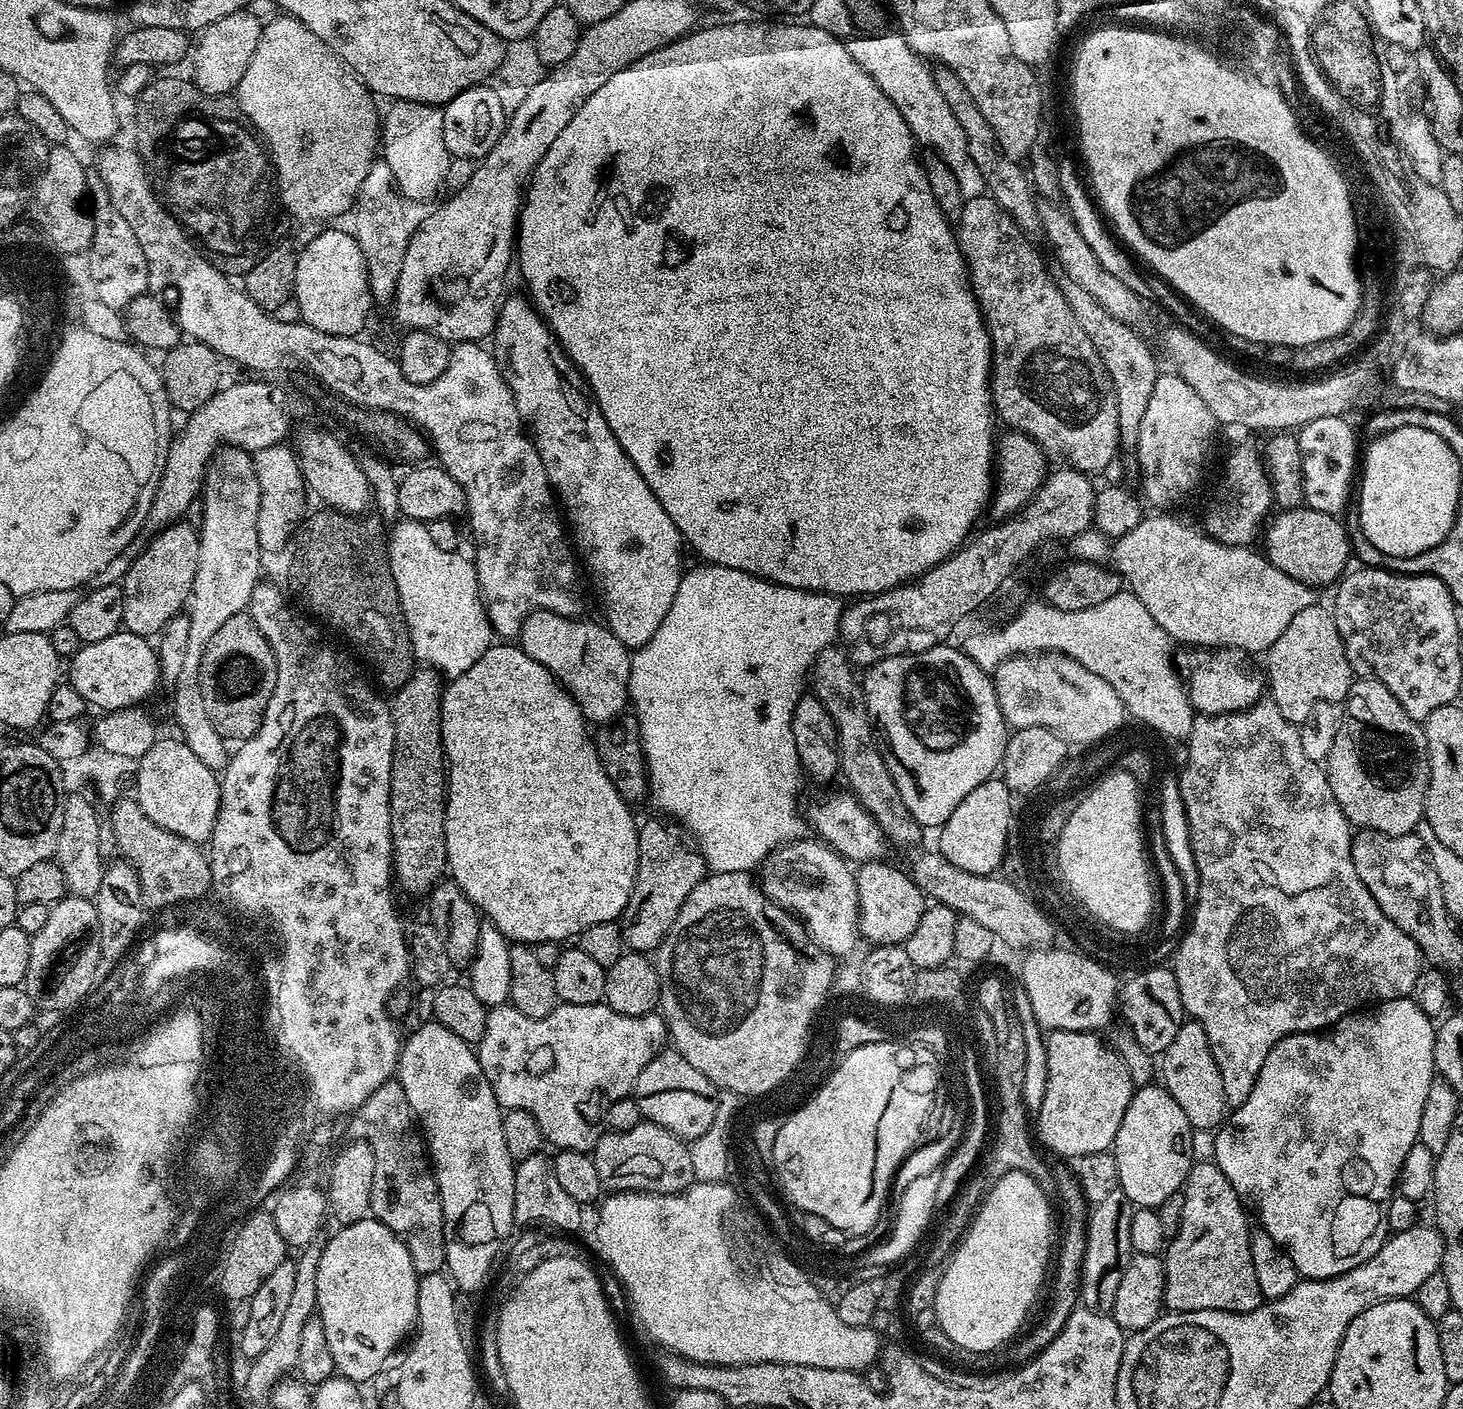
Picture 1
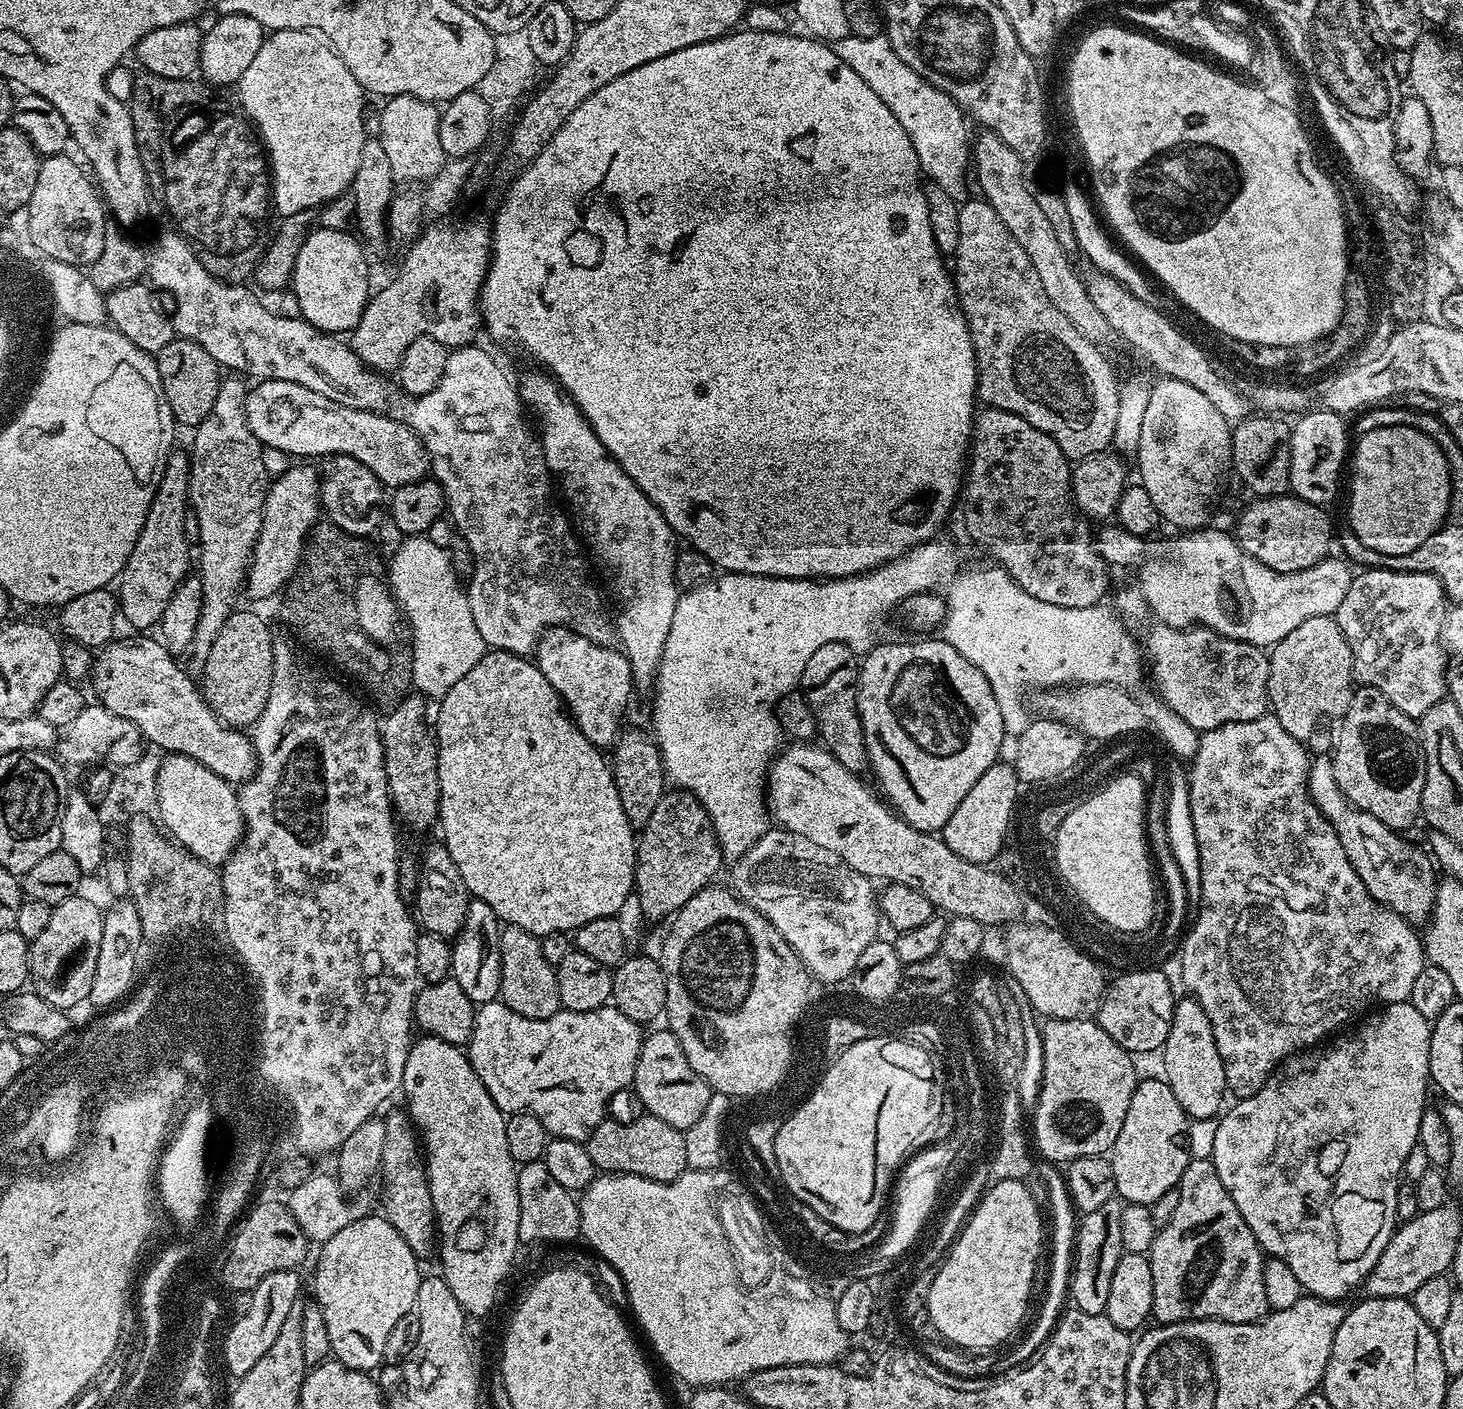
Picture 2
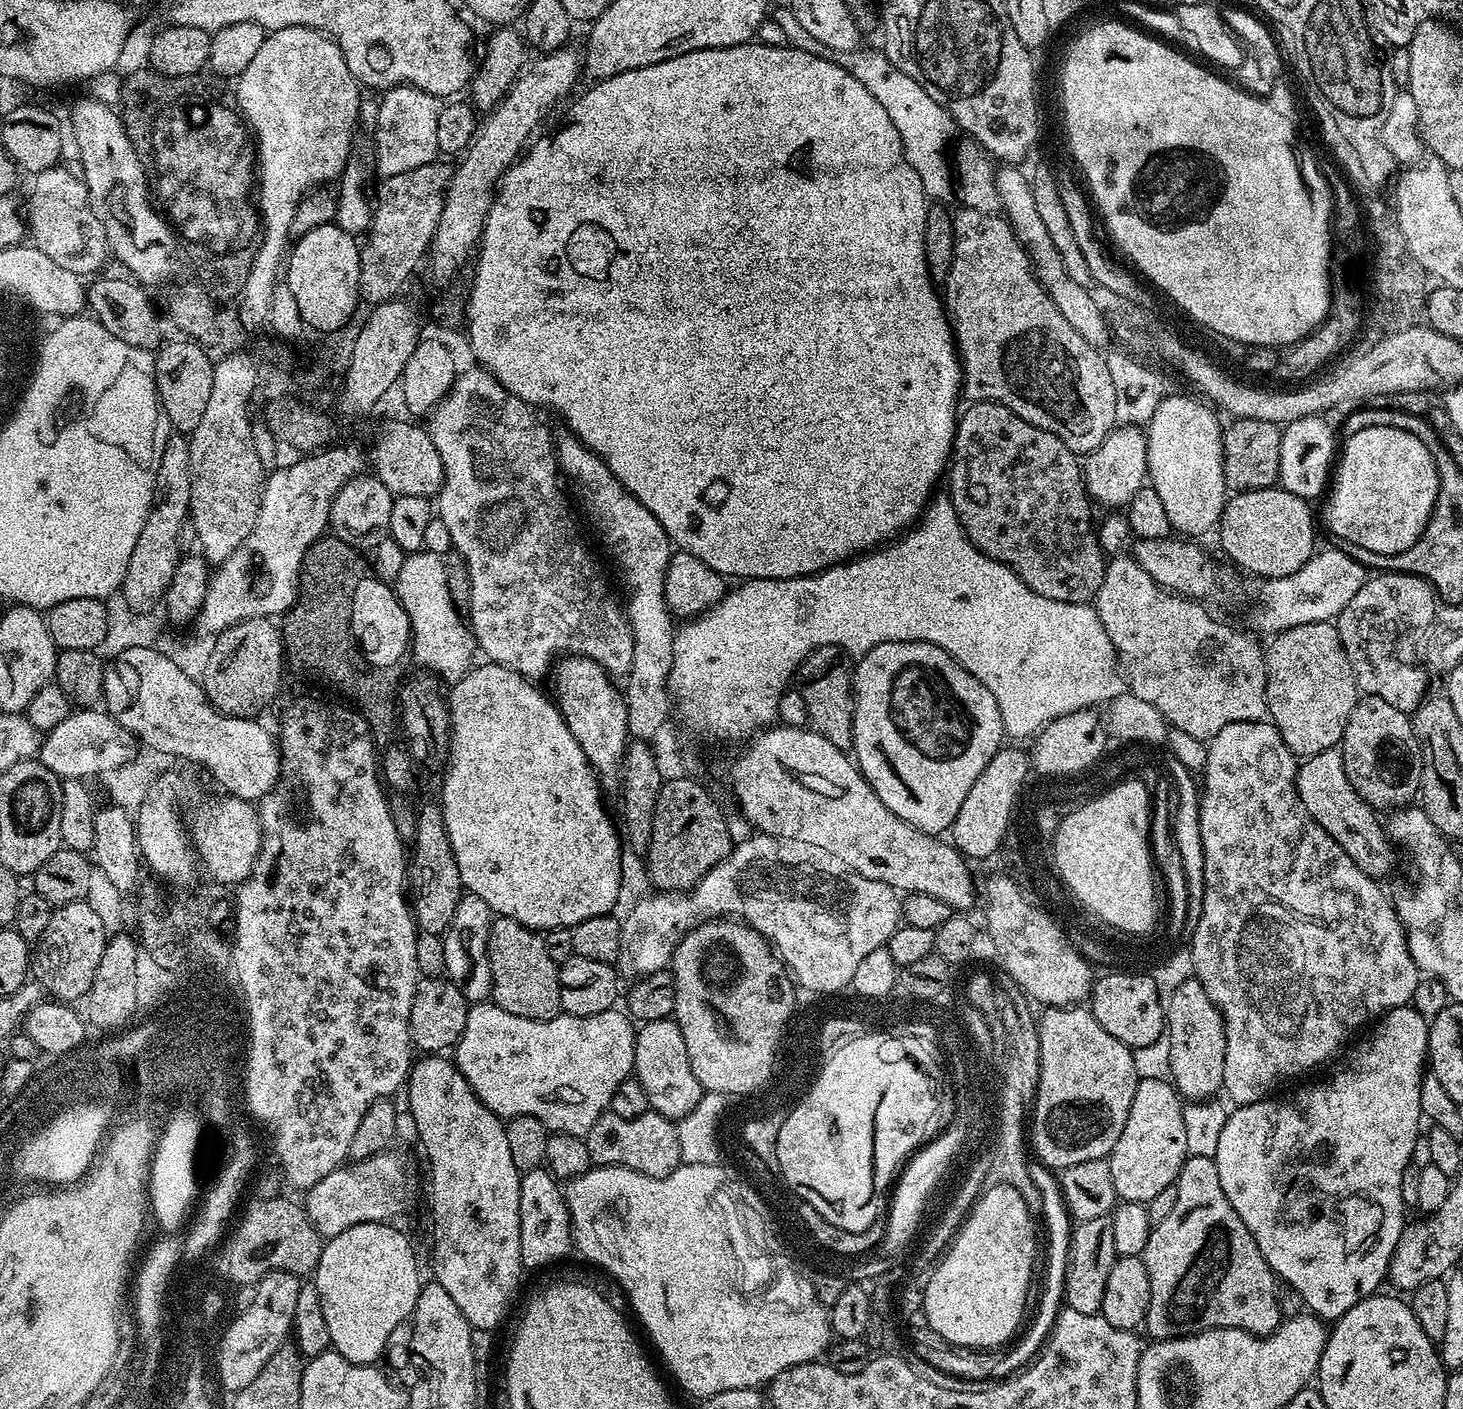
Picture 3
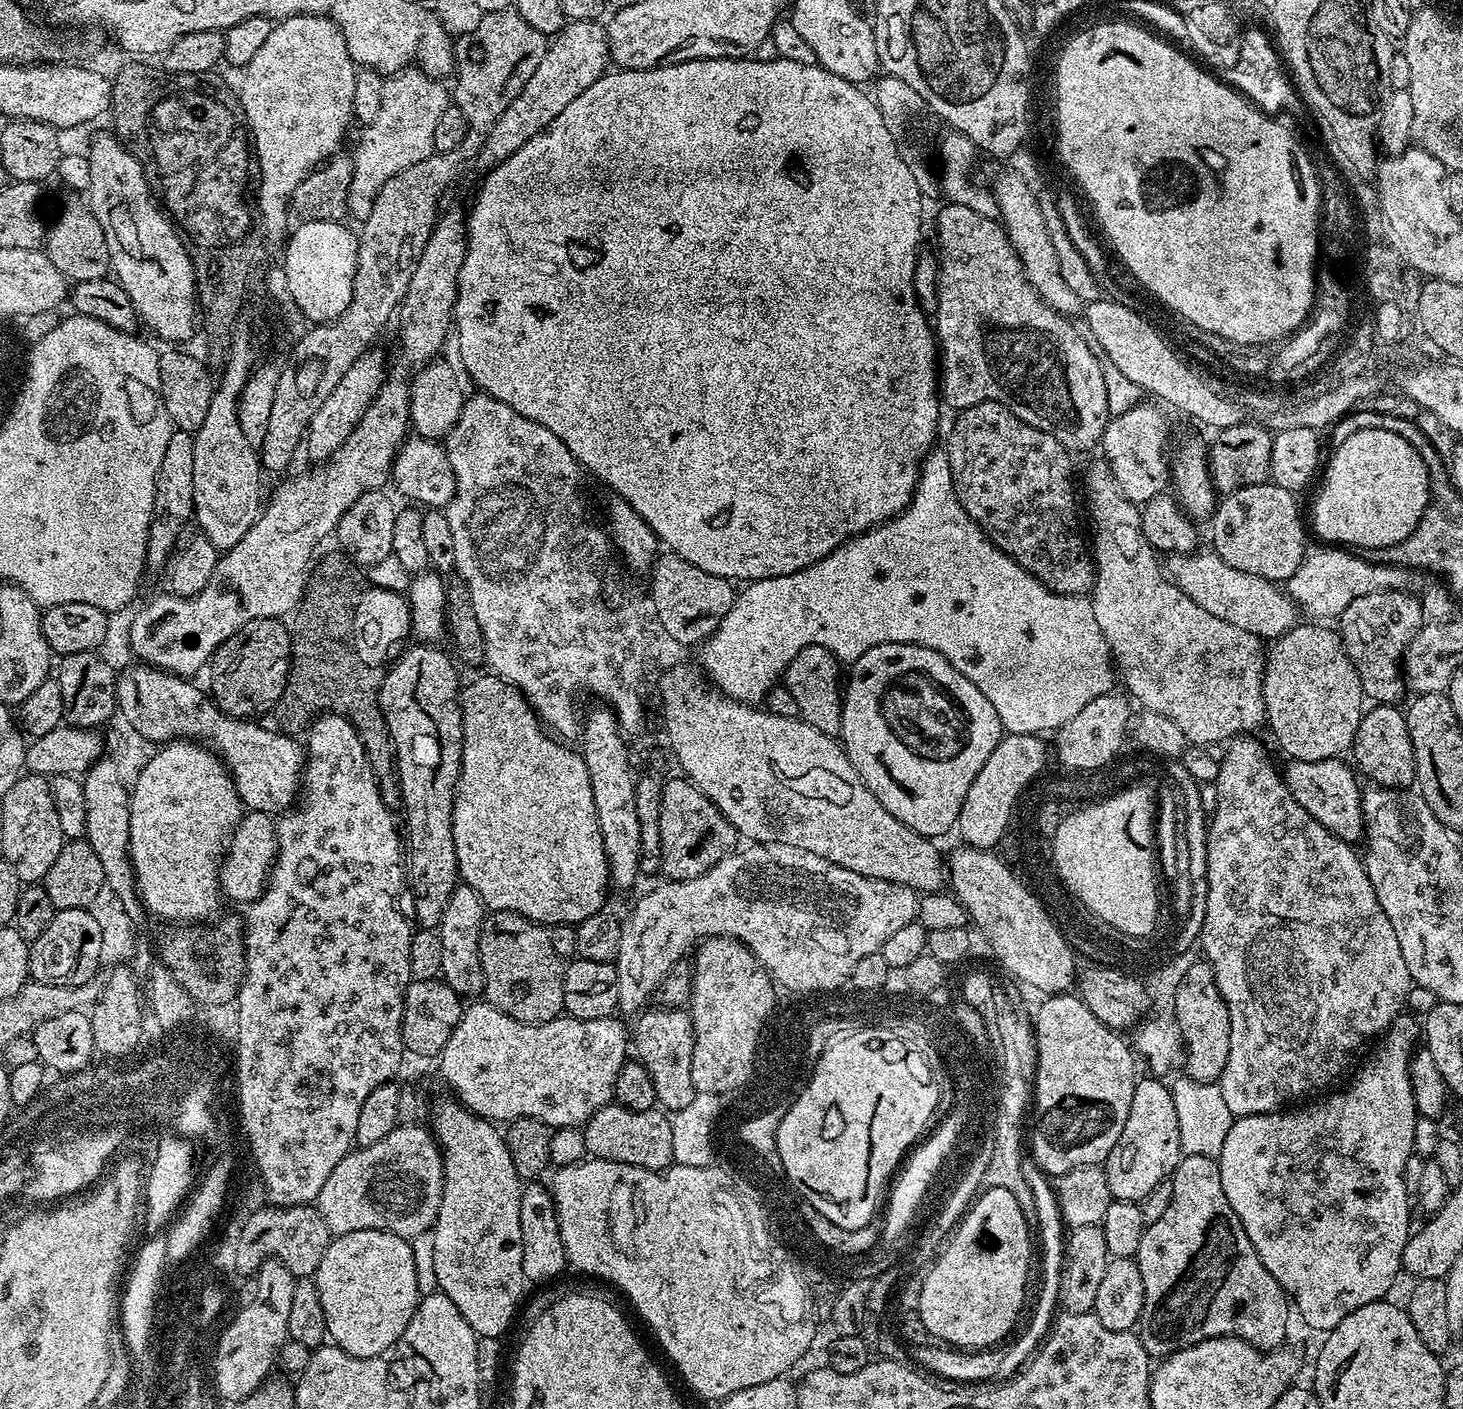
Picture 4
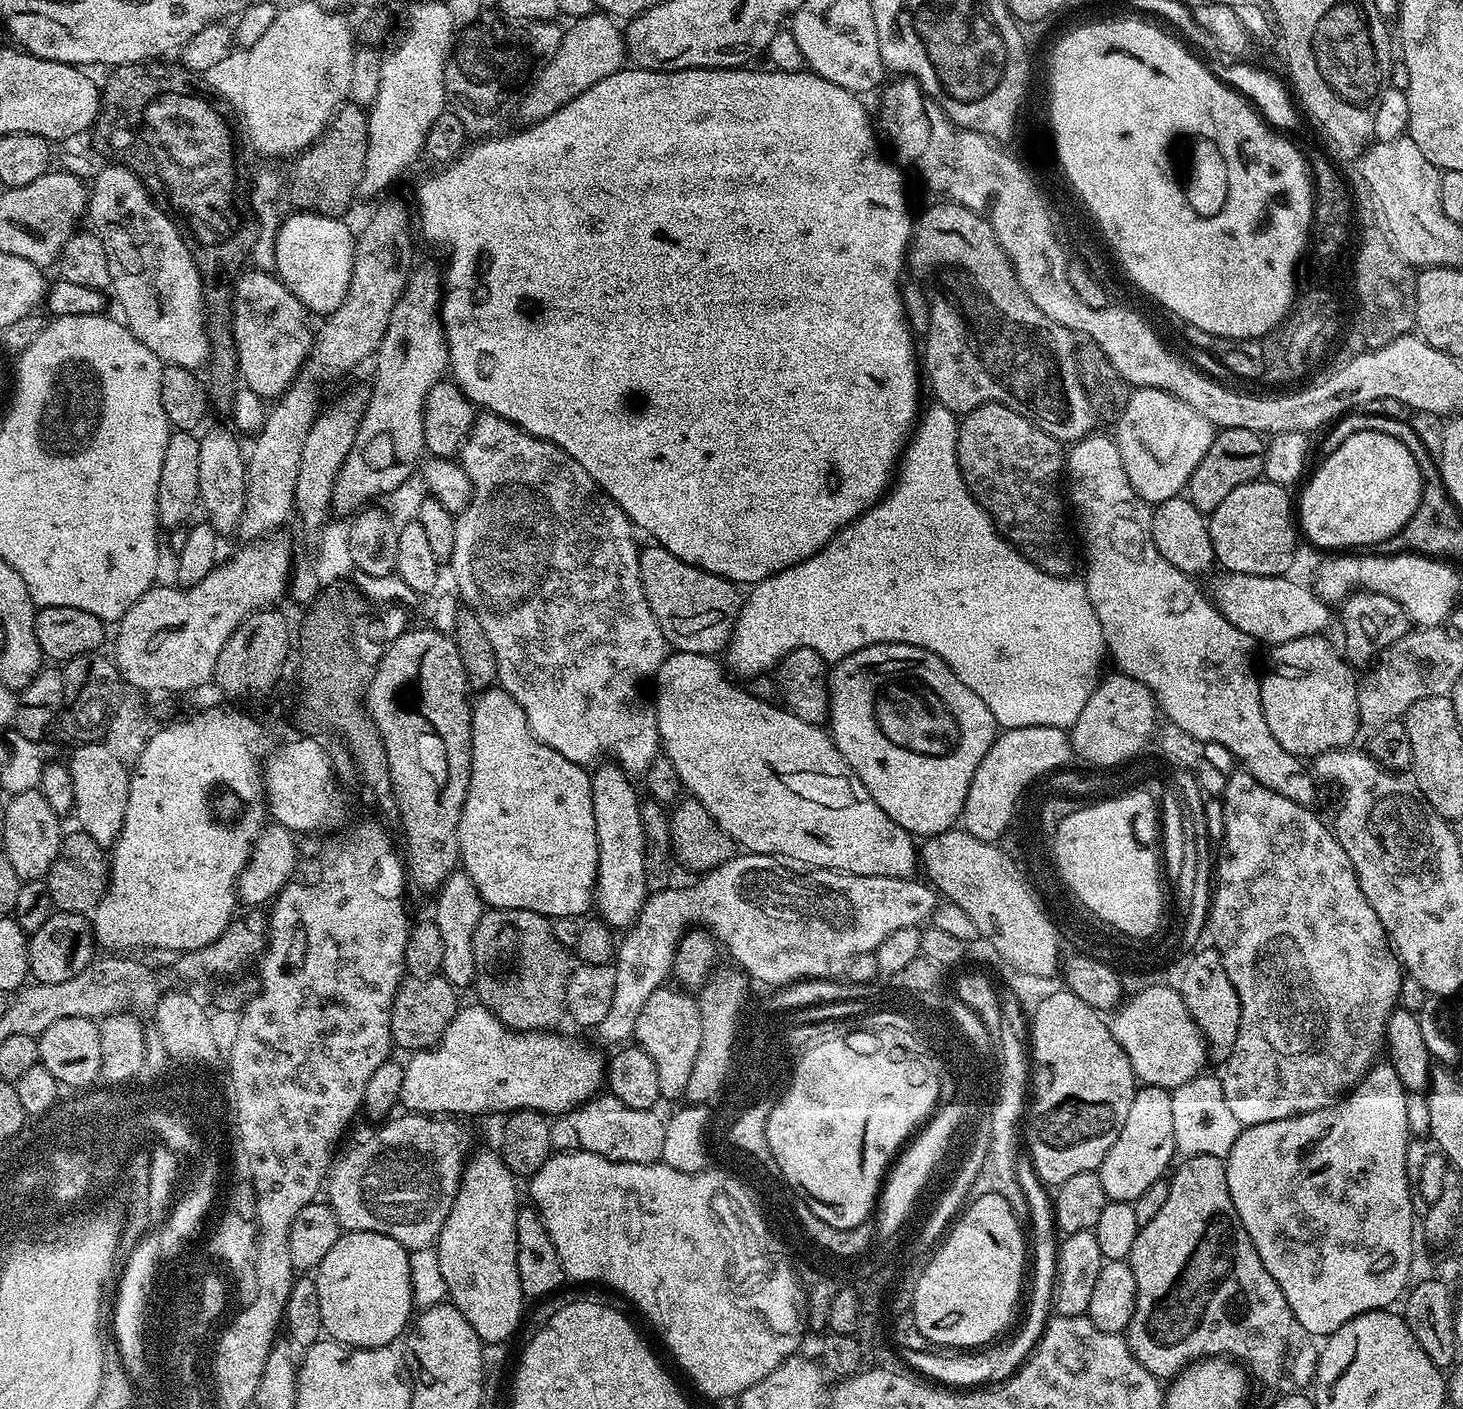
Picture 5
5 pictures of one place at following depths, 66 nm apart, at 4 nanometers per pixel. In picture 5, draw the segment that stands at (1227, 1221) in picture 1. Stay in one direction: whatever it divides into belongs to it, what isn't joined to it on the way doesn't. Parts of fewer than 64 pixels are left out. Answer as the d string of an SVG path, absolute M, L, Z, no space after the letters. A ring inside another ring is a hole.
M1189 1156L1175 1165L1170 1176L1170 1194L1166 1197L1160 1213L1152 1221L1140 1225L1138 1238L1134 1238L1134 1250L1128 1255L1127 1261L1134 1270L1134 1282L1138 1286L1138 1294L1134 1318L1128 1323L1126 1329L1126 1339L1133 1354L1138 1358L1138 1362L1146 1366L1150 1374L1154 1374L1161 1381L1168 1382L1189 1364L1195 1364L1197 1360L1203 1360L1209 1356L1222 1356L1243 1364L1255 1379L1257 1376L1264 1384L1279 1382L1280 1371L1283 1368L1285 1371L1286 1357L1290 1352L1288 1343L1292 1340L1292 1328L1294 1329L1292 1311L1286 1302L1286 1294L1282 1294L1278 1282L1270 1278L1270 1270L1262 1266L1262 1258L1258 1258L1258 1250L1254 1250L1254 1242L1250 1242L1250 1234L1246 1234L1246 1226L1242 1226L1238 1218L1238 1210L1234 1210L1234 1202L1230 1202L1230 1186L1227 1185L1223 1159L1210 1156Z

